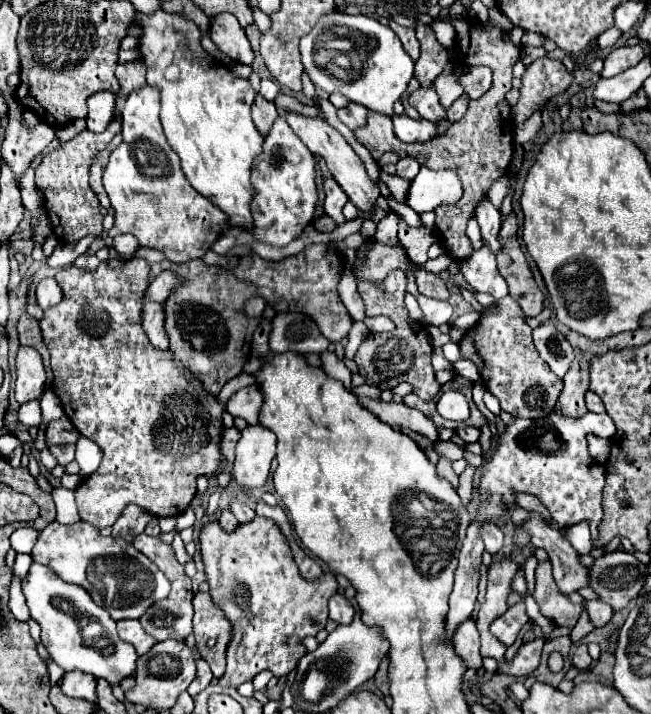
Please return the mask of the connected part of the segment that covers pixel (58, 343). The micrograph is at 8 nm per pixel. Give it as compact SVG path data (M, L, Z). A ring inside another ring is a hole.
M109 259L95 271L85 271L75 265L61 269L55 279L65 297L59 305L45 309L39 321L43 341L51 355L51 369L55 375L53 389L79 433L93 439L103 449L99 469L85 477L75 489L75 503L81 517L99 529L111 527L127 505L137 505L155 517L181 515L195 495L197 477L209 477L217 473L221 465L219 441L225 407L203 389L201 381L197 381L171 351L153 347L141 327L149 269L145 259Z

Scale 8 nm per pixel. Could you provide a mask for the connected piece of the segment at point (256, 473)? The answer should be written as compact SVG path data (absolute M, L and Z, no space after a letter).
M247 425L241 431L241 439L235 451L235 481L239 489L249 491L261 487L269 477L271 461L275 459L277 437L271 429L257 425Z

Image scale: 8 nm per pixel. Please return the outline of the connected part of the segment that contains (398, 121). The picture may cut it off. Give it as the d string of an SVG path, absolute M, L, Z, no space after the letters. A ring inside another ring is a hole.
M407 115L393 117L395 133L403 143L425 143L439 135L437 125L427 119L411 119Z

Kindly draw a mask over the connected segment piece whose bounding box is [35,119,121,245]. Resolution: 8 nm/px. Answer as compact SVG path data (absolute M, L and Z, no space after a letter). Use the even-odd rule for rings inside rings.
M121 119L113 121L105 133L89 133L83 131L71 141L63 143L59 149L45 153L39 167L35 169L37 187L41 189L45 197L45 211L51 223L53 233L59 237L59 241L67 245L79 243L87 233L101 233L101 221L103 215L99 211L99 199L89 187L89 167L93 159L109 145L109 141L121 131Z

